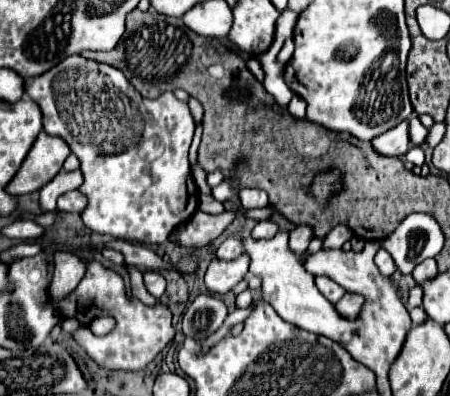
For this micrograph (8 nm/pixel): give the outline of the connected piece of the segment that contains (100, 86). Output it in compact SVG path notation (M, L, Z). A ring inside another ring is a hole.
M71 55L43 75L27 79L25 93L33 101L37 101L37 105L41 105L43 131L63 137L81 161L81 171L85 177L81 193L87 195L88 205L80 217L86 227L125 241L165 243L167 237L177 227L187 223L189 217L197 211L199 199L191 201L191 193L195 193L195 187L187 159L193 139L193 115L187 103L179 101L173 93L163 93L157 99L145 99L119 69L107 63L85 59L81 55ZM151 137L159 139L159 143L163 145L163 153L157 157L157 161L147 163L139 157L139 145Z

